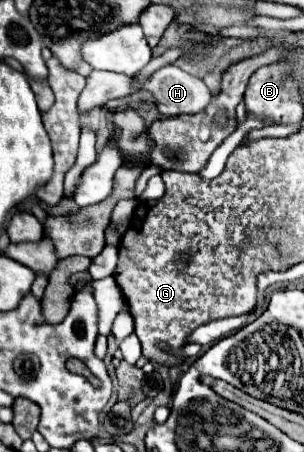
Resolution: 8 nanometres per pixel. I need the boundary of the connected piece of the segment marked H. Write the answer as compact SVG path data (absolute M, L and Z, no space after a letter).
M175 65L155 71L141 87L153 93L159 111L167 117L201 113L213 101L213 93L201 79Z

